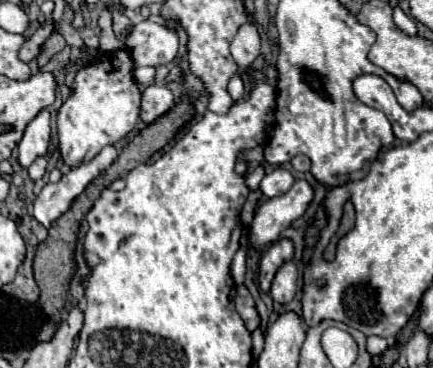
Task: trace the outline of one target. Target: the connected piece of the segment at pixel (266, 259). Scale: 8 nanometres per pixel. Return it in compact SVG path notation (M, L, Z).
M278 239L268 249L262 251L260 271L258 271L258 287L260 287L262 293L270 291L270 283L272 283L278 267L284 261L292 259L292 255L294 255L294 247L292 247L290 239L282 239L282 245L280 245L280 239Z

